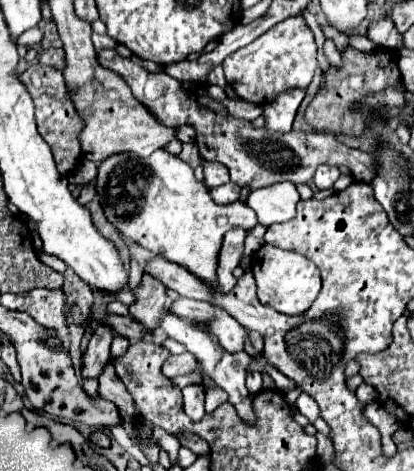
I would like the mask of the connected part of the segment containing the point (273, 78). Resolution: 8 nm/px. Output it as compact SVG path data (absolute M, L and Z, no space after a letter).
M302 16L278 22L278 26L272 26L266 34L262 34L262 38L256 38L252 44L236 50L222 62L226 80L234 88L236 96L254 104L268 104L278 94L292 88L306 90L316 66L314 34Z

